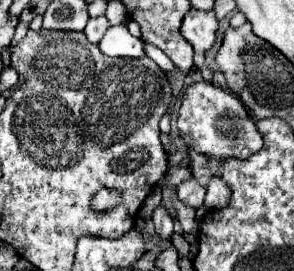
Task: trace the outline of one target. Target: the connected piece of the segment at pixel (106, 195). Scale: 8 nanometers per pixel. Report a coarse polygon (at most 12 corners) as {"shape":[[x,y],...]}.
{"shape":[[101,188],[91,198],[95,212],[113,210],[121,202],[121,192]]}

